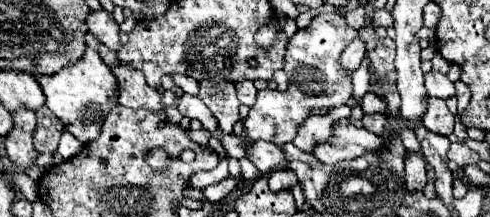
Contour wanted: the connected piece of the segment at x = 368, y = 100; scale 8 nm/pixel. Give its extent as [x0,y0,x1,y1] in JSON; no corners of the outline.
[361,92,387,114]

